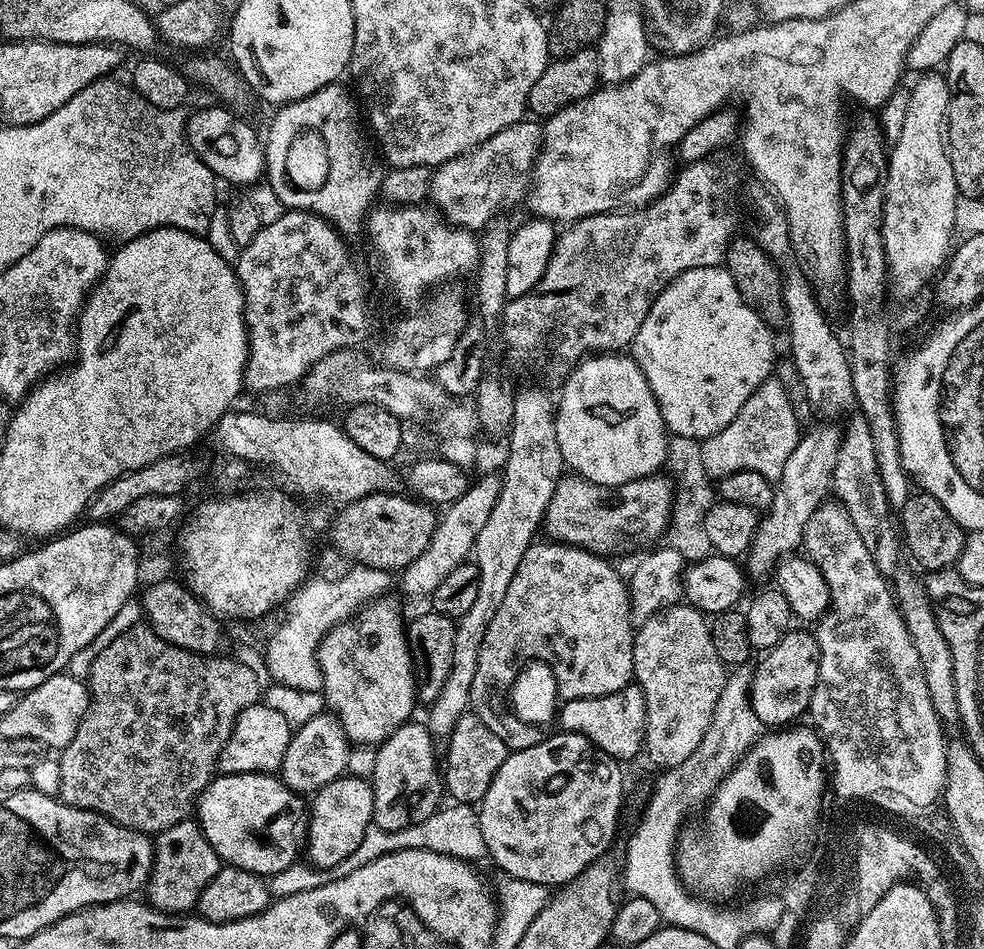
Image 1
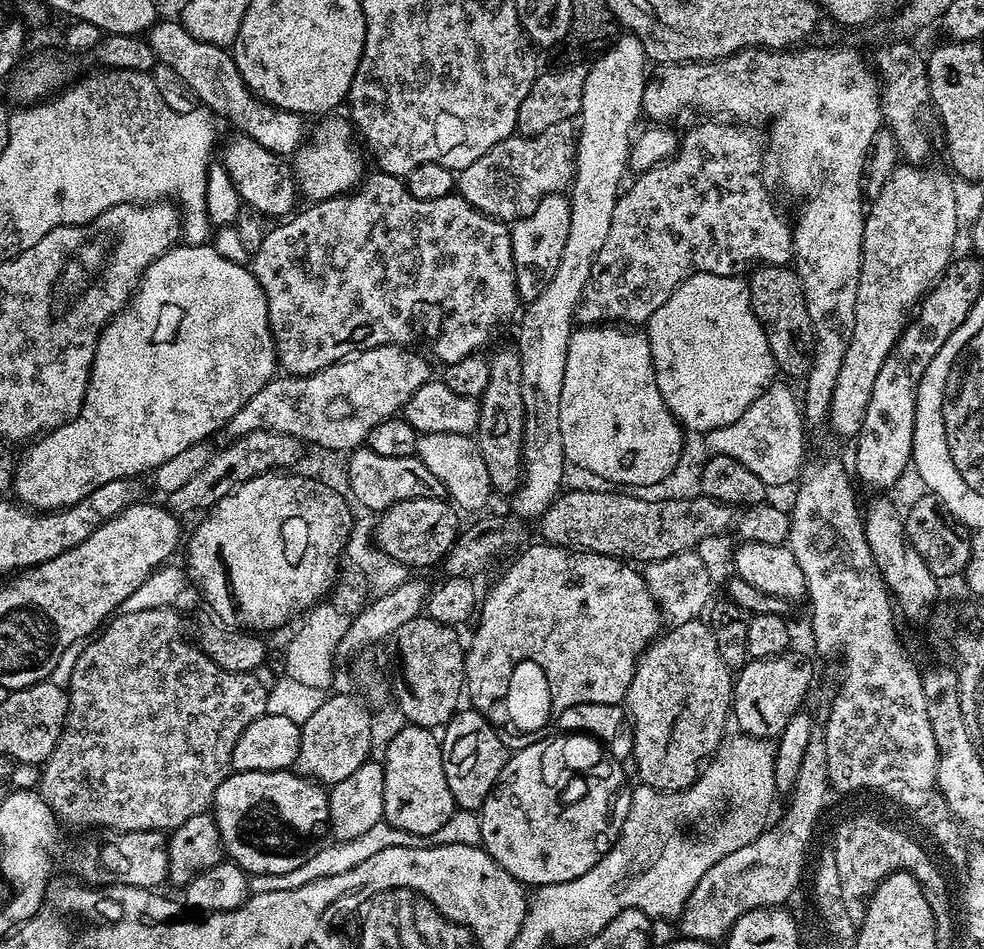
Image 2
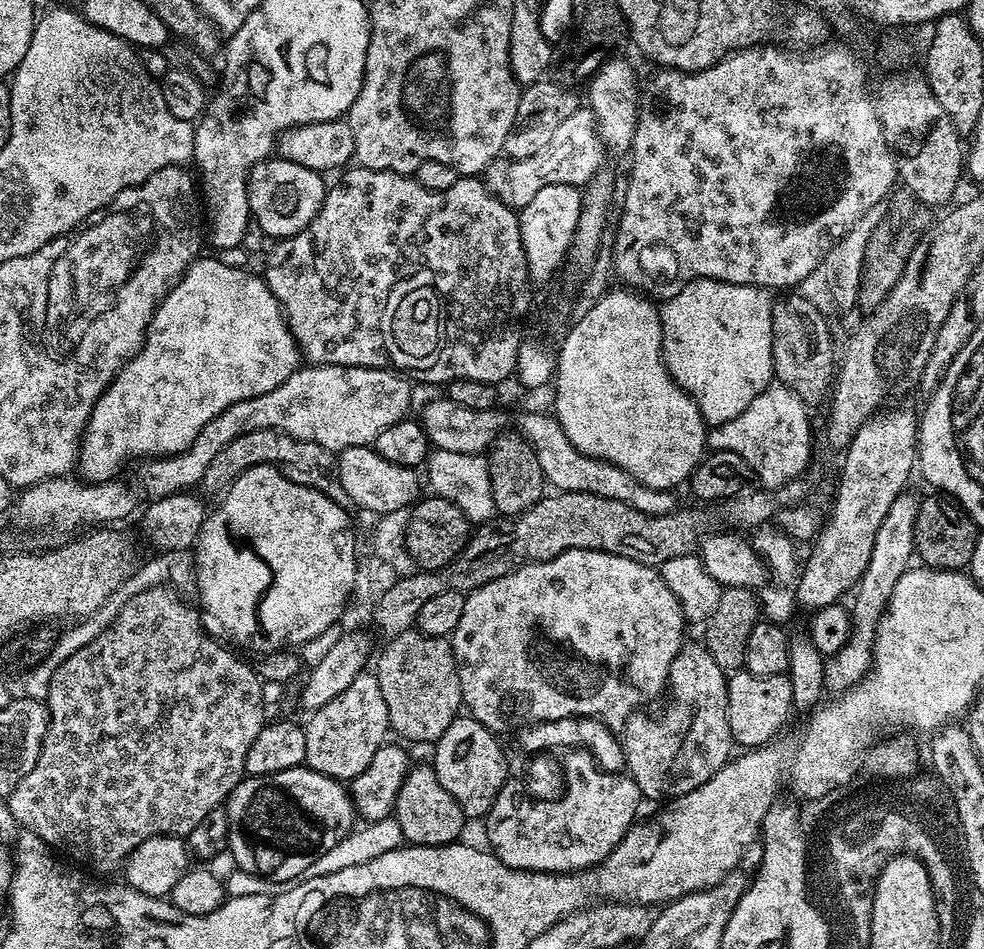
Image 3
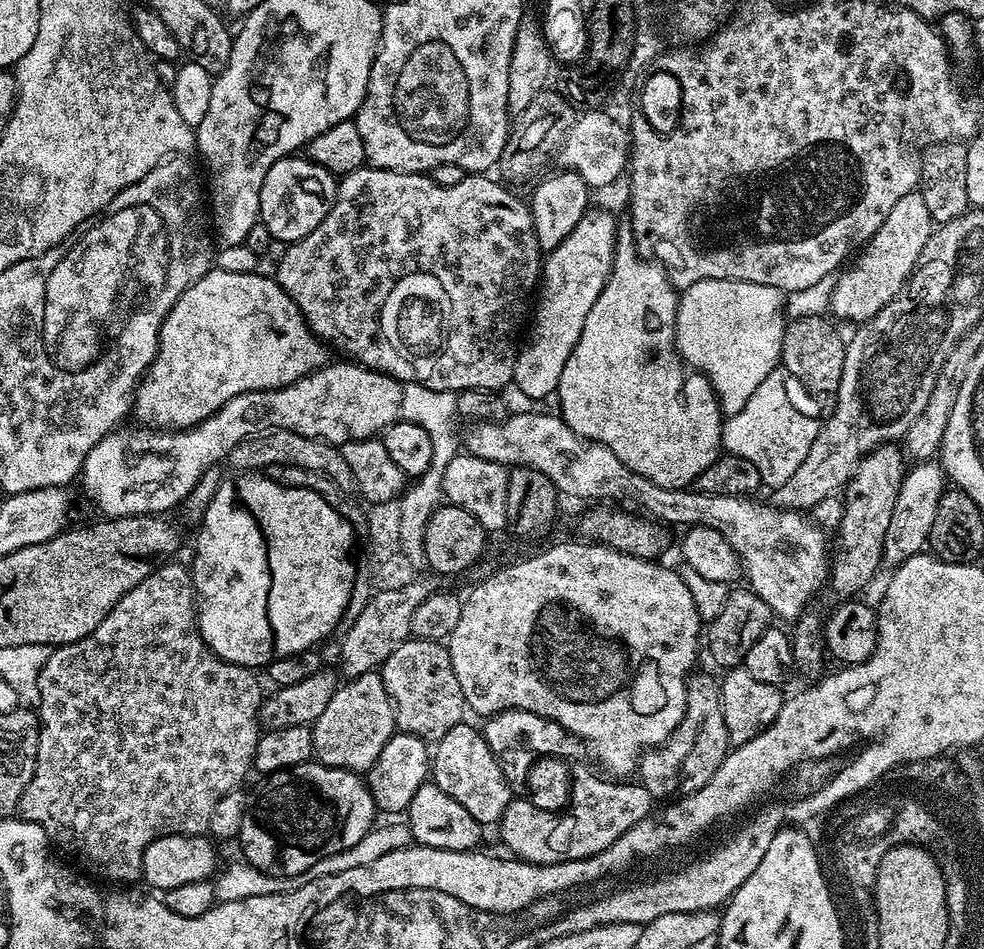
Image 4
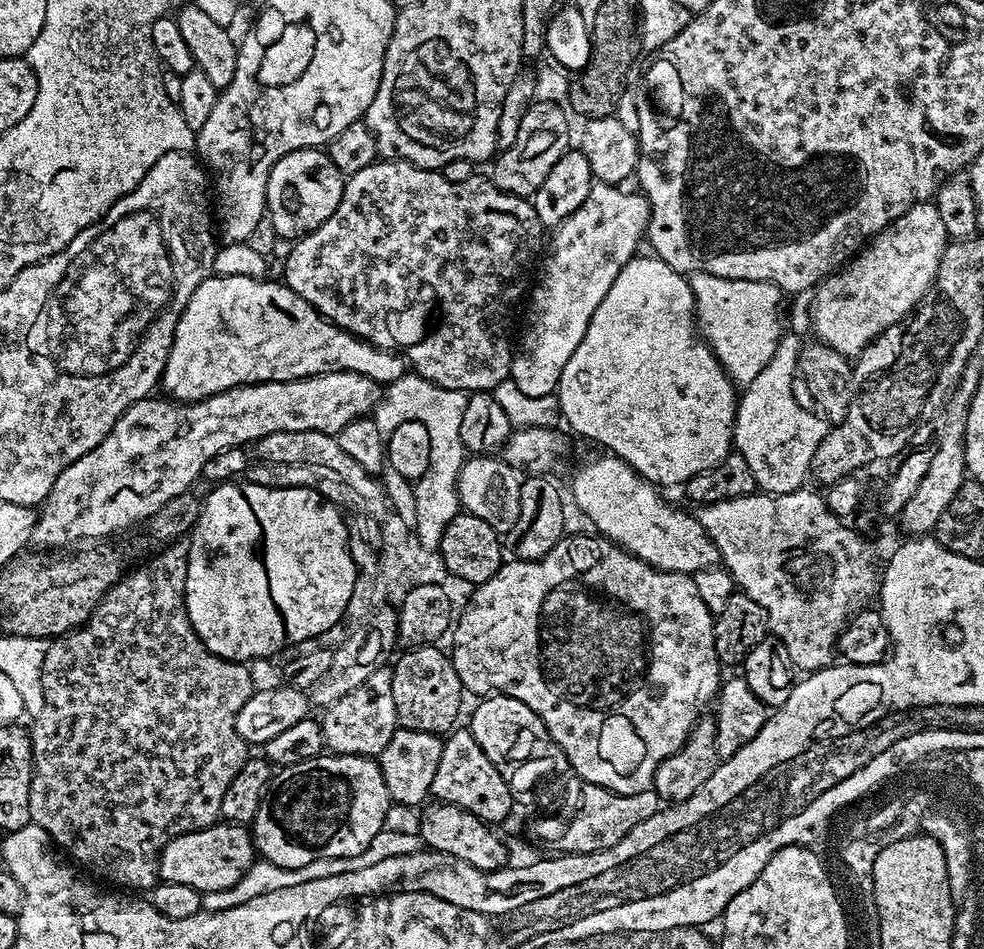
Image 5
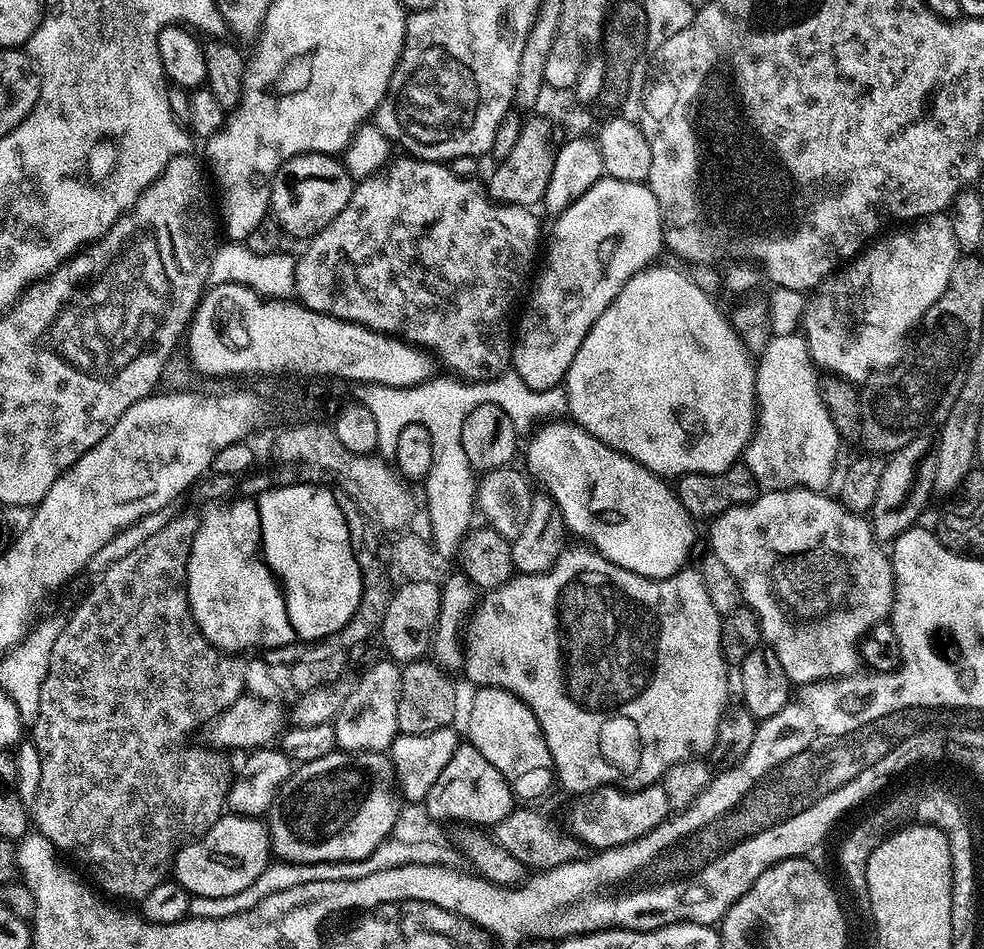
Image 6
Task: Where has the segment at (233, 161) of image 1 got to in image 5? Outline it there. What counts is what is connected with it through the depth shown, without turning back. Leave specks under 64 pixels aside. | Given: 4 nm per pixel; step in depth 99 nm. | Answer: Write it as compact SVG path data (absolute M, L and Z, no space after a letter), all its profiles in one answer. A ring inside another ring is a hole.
M299 148L281 158L270 170L266 182L266 218L274 222L277 237L284 239L285 236L288 242L292 242L326 222L330 214L338 210L345 179L327 151L320 148Z

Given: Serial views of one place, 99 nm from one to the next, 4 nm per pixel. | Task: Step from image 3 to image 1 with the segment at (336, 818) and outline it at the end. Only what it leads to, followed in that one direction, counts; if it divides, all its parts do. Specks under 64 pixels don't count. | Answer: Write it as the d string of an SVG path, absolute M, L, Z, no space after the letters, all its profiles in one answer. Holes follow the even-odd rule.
M243 772L242 774L220 774L200 795L194 809L194 819L206 834L210 846L220 855L225 865L253 872L261 878L271 878L297 863L296 855L306 848L306 800L303 795L291 792L279 775L266 772Z

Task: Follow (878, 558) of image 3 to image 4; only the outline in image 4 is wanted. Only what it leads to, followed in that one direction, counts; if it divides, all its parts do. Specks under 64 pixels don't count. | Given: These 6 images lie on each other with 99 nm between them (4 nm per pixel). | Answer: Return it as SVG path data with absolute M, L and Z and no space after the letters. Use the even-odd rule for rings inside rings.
M936 460L921 461L905 473L898 499L894 504L893 517L889 521L889 529L886 530L886 537L883 539L882 562L885 567L900 567L910 557L919 555L925 549L930 528L937 514L938 502L947 486L944 469Z

